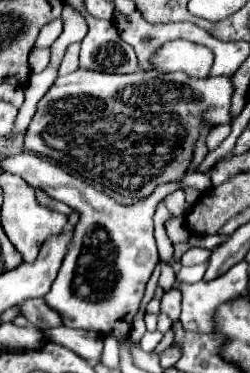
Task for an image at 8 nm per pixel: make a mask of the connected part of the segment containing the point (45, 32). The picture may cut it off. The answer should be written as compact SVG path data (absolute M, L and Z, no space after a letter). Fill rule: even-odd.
M55 19L55 21L47 23L47 25L41 29L41 33L39 33L37 41L35 41L35 47L39 47L39 49L49 49L49 47L53 45L53 41L61 35L61 29L63 29L61 19Z

